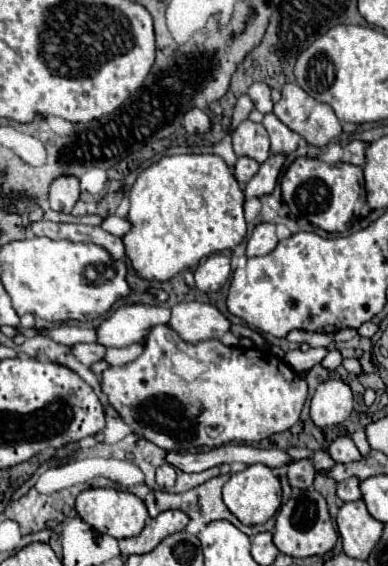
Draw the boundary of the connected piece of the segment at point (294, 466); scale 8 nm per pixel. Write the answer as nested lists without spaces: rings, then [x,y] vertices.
[[[301,458],[301,460],[293,460],[287,468],[287,478],[289,484],[293,488],[301,488],[307,490],[313,486],[313,478],[315,478],[315,470],[313,470],[313,460],[311,458]]]

